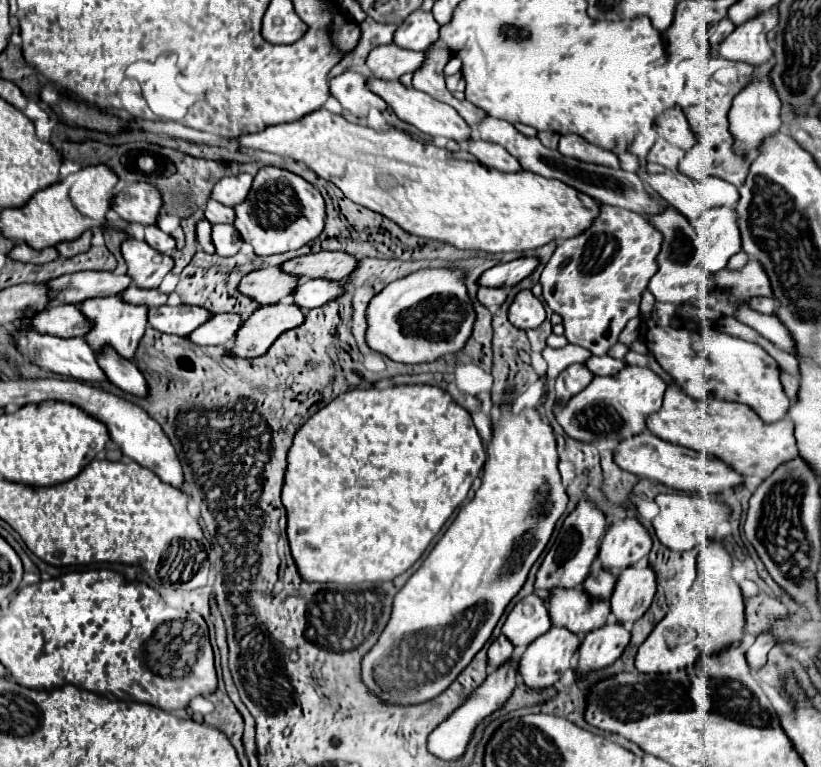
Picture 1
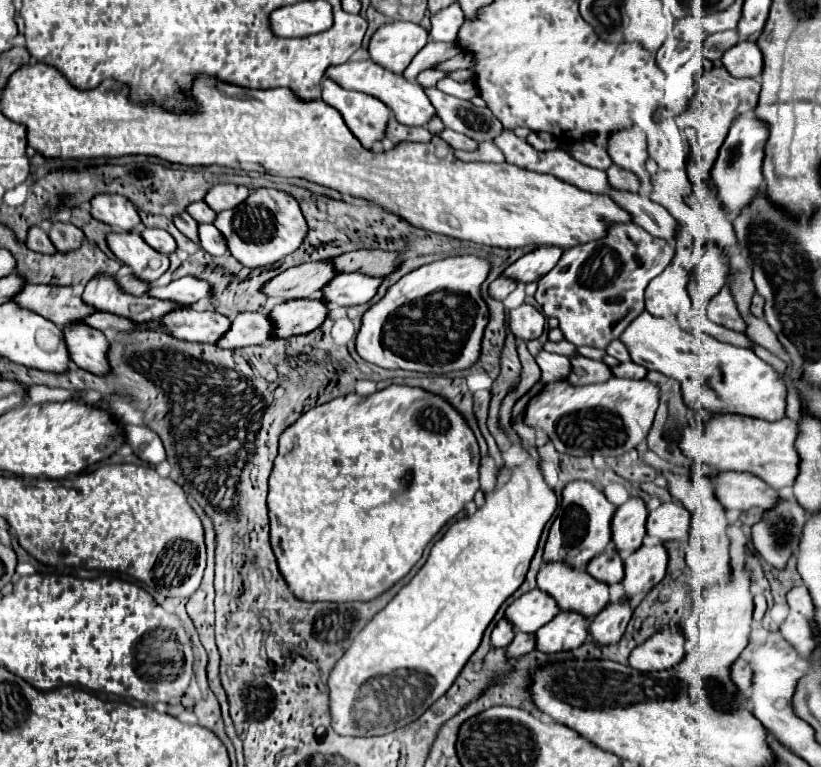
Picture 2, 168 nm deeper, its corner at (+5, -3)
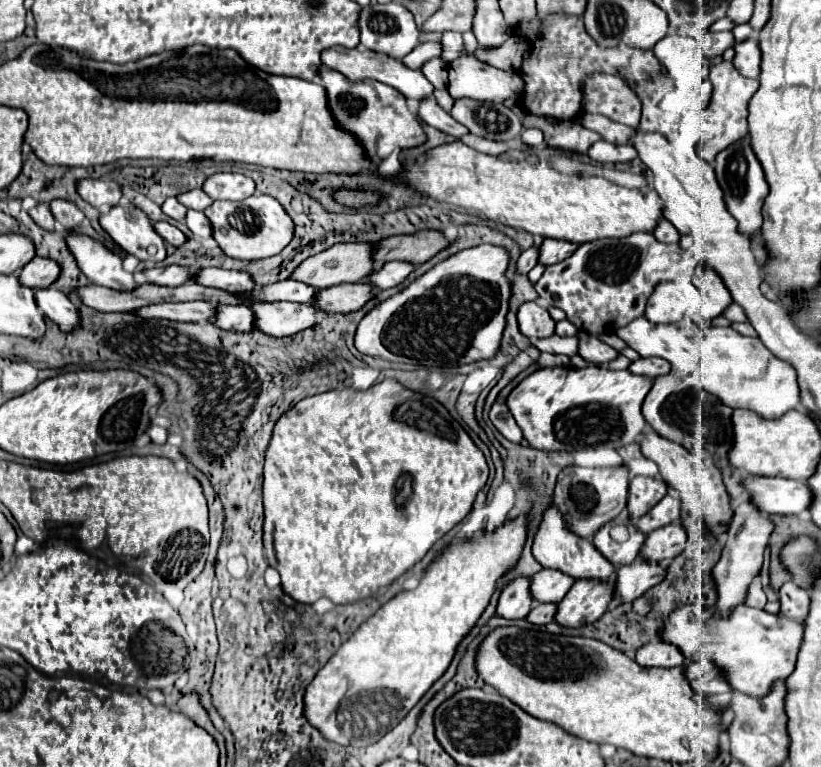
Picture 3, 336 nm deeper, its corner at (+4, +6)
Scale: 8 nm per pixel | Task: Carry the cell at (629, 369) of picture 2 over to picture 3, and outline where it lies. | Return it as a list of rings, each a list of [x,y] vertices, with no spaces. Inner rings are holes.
[[[639,357],[637,361],[633,361],[629,365],[629,371],[633,375],[643,375],[643,377],[655,379],[655,377],[667,375],[671,371],[671,365],[665,359],[659,359],[659,357],[647,357],[647,359]]]

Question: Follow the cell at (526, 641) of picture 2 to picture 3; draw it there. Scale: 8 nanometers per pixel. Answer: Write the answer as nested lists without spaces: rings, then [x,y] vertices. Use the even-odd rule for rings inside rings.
[[[535,603],[531,613],[527,615],[527,619],[529,619],[529,623],[545,625],[555,619],[555,613],[557,613],[557,603]]]

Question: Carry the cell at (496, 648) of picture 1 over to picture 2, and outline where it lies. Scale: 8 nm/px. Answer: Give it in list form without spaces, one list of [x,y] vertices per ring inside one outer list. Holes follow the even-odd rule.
[[[500,620],[498,626],[492,632],[492,644],[494,644],[494,648],[506,648],[512,640],[514,640],[512,626],[506,620]]]

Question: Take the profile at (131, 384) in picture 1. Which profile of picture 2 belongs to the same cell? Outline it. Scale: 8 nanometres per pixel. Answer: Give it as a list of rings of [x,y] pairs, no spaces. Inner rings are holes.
[[[70,324],[64,328],[64,338],[68,340],[68,352],[72,352],[72,360],[80,368],[96,376],[108,376],[112,372],[108,362],[110,346],[102,332],[96,332],[84,324]]]

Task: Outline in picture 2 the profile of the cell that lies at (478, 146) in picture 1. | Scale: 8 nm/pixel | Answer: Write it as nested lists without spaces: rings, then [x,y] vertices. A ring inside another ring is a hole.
[[[446,128],[440,136],[442,136],[452,148],[456,148],[456,150],[468,150],[468,152],[478,150],[478,142],[476,142],[476,140],[464,136],[464,134],[458,134],[458,132],[454,132],[454,130],[448,130],[448,128]]]

